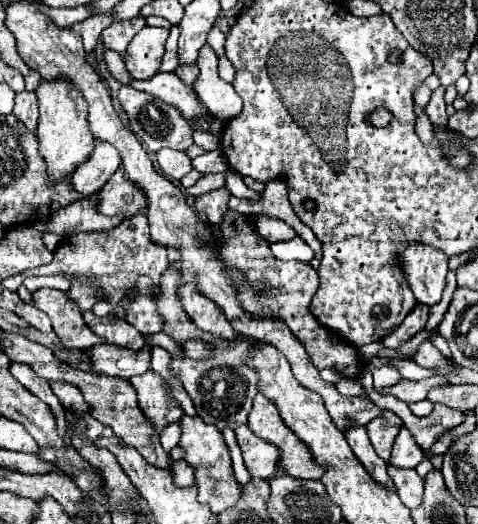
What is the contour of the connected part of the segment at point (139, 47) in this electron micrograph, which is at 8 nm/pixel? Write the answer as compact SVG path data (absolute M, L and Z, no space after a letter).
M150 26L150 30L140 30L134 36L124 60L128 72L134 78L148 80L154 74L158 74L164 56L166 38L168 38L168 30L156 26Z

